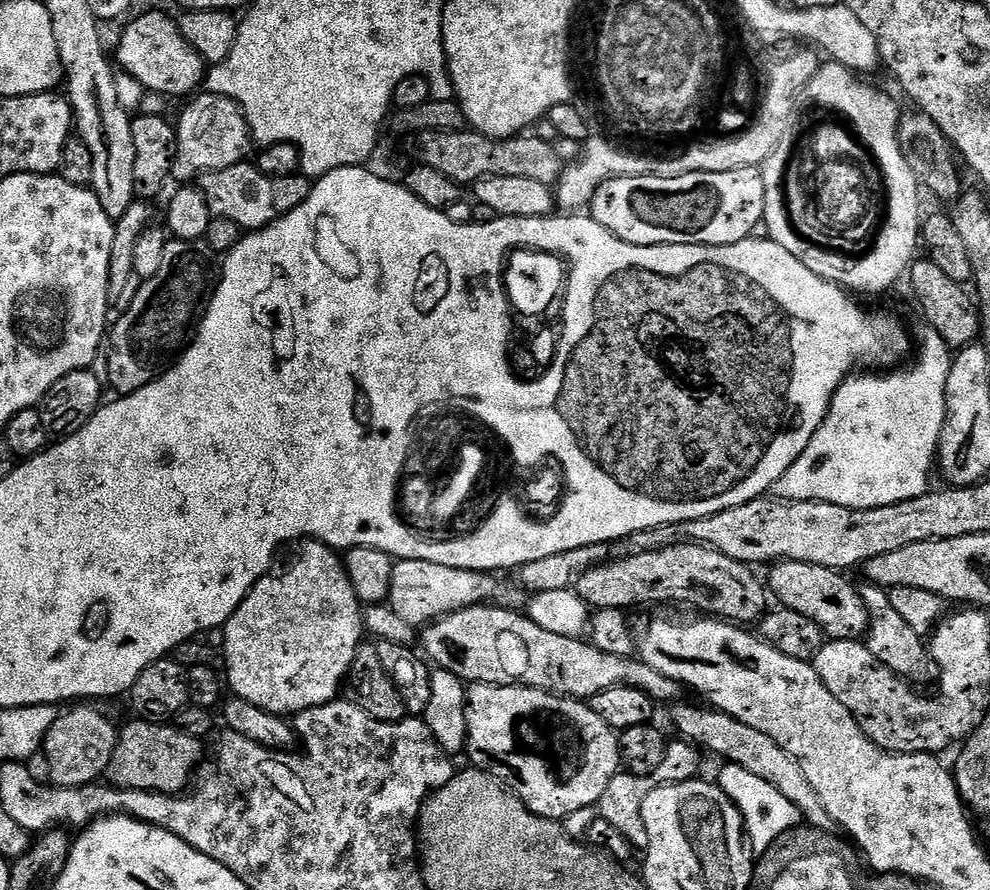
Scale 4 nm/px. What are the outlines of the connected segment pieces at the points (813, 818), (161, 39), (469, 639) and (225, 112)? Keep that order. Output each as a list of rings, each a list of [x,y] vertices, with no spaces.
[[[677,703],[672,712],[672,720],[683,739],[703,746],[722,756],[725,761],[742,766],[744,770],[749,770],[750,774],[755,774],[758,778],[765,779],[766,782],[774,786],[780,794],[785,795],[790,800],[805,820],[805,823],[811,828],[824,830],[827,832],[835,829],[835,823],[830,814],[826,812],[825,806],[821,799],[818,798],[817,791],[811,785],[810,780],[806,777],[805,770],[802,769],[798,758],[783,750],[778,742],[768,734],[763,734],[760,730],[752,726],[746,726],[745,723],[738,722],[733,716],[726,715],[716,709],[703,706],[700,708],[692,704]]]
[[[148,12],[145,16],[138,17],[121,34],[116,56],[114,52],[114,60],[121,69],[124,67],[142,87],[148,88],[144,90],[165,98],[191,97],[206,80],[206,61],[185,40],[180,32],[179,23],[175,19],[168,20],[164,12]]]
[[[495,603],[463,608],[441,620],[433,620],[422,632],[423,655],[436,668],[450,670],[458,678],[474,684],[496,684],[499,688],[537,688],[555,696],[588,702],[611,688],[624,685],[644,691],[655,702],[675,701],[682,691],[677,680],[654,670],[639,658],[604,653],[587,639],[562,637],[544,630],[523,611],[511,612]]]
[[[207,90],[201,91],[185,104],[188,105],[176,124],[176,157],[172,163],[172,176],[175,179],[192,182],[207,172],[226,170],[249,159],[248,151],[254,148],[254,141],[240,105]]]

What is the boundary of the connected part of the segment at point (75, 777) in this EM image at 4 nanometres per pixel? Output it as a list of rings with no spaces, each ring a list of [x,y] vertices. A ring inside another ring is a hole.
[[[72,706],[68,713],[57,715],[54,726],[44,739],[42,756],[48,759],[48,772],[53,785],[61,788],[85,788],[88,784],[95,784],[107,773],[110,766],[110,758],[114,758],[114,750],[118,739],[118,724],[111,720],[104,712],[96,708],[84,708],[88,706]]]

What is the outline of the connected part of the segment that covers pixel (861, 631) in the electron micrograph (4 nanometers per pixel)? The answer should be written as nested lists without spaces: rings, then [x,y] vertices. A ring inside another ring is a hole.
[[[782,560],[771,565],[772,573],[766,576],[766,584],[771,595],[776,596],[781,605],[794,614],[806,614],[818,626],[822,626],[828,640],[863,641],[868,634],[868,607],[860,596],[859,587],[847,580],[843,571],[814,566],[810,562]]]

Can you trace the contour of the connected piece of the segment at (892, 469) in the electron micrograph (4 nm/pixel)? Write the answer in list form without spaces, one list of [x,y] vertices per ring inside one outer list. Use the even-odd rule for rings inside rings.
[[[935,330],[925,334],[920,352],[920,361],[905,372],[892,370],[887,374],[872,374],[876,376],[856,374],[845,380],[832,396],[832,405],[810,446],[806,446],[794,466],[775,484],[773,495],[782,500],[817,500],[847,508],[877,508],[906,502],[929,491],[928,475],[932,468],[934,472],[944,419],[948,417],[953,353]]]

